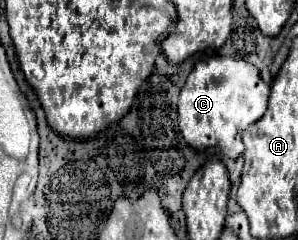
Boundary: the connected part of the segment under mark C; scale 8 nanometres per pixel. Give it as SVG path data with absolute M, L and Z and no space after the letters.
M212 57L208 61L196 63L192 73L188 75L184 87L180 89L178 97L178 125L180 131L186 139L186 143L194 151L204 151L208 147L218 147L226 157L238 159L244 153L244 143L242 143L242 131L256 123L268 109L268 99L270 99L270 87L262 81L258 69L242 59L226 59L226 57Z

